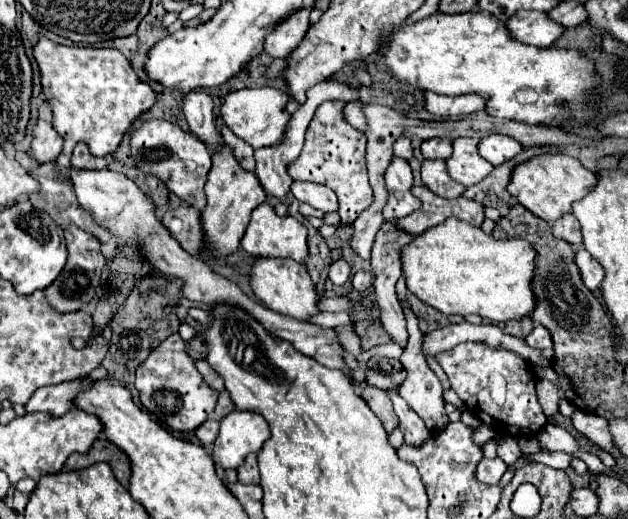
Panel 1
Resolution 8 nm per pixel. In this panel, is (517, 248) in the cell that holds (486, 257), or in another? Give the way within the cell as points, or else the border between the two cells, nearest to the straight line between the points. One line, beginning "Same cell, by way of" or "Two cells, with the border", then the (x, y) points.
Same cell, by way of (501, 250)

